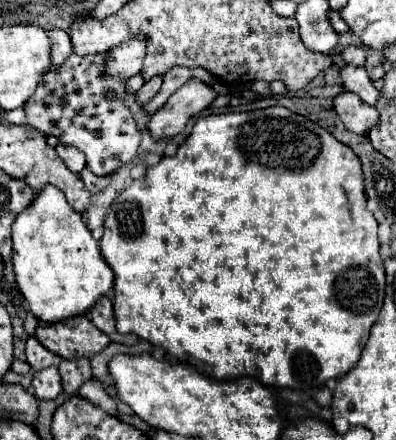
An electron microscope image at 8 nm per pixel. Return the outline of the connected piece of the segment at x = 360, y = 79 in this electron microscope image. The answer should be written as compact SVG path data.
M346 65L342 69L342 83L348 91L360 95L362 101L366 101L368 105L376 105L378 101L378 89L372 85L372 81L368 79L368 73L364 67L356 67L356 65Z

